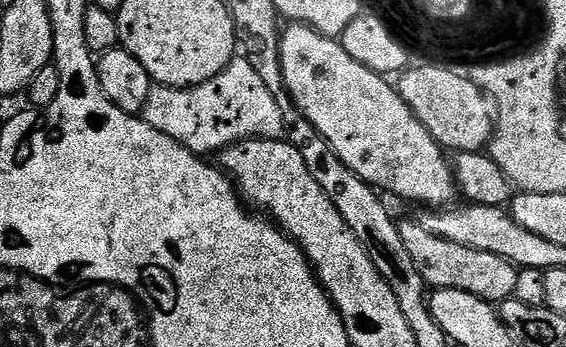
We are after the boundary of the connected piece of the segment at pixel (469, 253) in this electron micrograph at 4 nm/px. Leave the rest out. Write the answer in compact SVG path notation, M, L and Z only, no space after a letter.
M418 220L399 221L398 231L408 256L412 256L412 264L416 264L427 287L434 290L456 288L491 304L501 304L507 298L514 297L518 270L508 260L492 256L492 252L480 252L476 248L464 248L464 244L452 244L452 240L444 240L428 232L428 228L424 228Z

